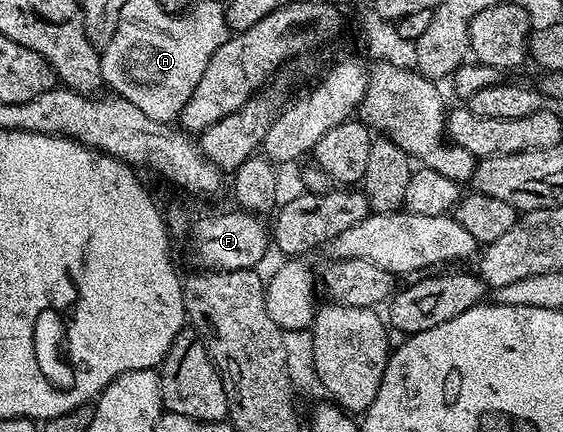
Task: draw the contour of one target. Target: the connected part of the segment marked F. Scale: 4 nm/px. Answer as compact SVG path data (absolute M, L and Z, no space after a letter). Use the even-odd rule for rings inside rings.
M246 210L235 212L219 212L216 216L203 216L199 221L192 223L191 232L191 260L194 267L199 270L241 270L254 269L255 264L263 260L263 255L269 248L269 228L262 224L256 213ZM195 224L195 225L194 225Z

